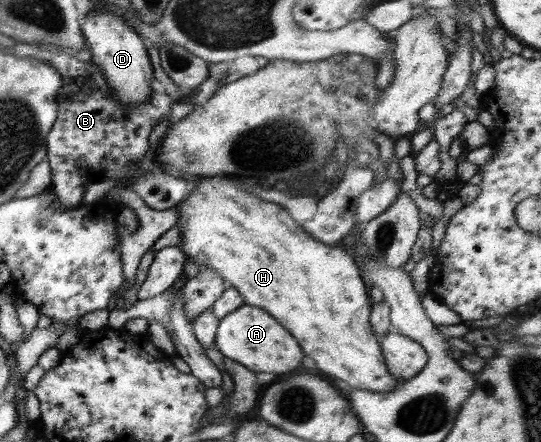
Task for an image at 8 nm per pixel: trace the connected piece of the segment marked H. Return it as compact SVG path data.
M227 177L220 182L196 179L195 188L175 207L179 213L179 247L183 249L183 253L196 265L216 271L229 286L237 289L246 305L266 309L280 325L284 325L294 335L302 351L316 361L320 371L334 375L332 378L342 379L352 387L371 392L391 392L403 385L405 380L395 379L386 367L381 345L370 329L370 286L366 283L364 287L360 264L345 250L313 238L290 217L286 208L248 192L238 178Z

